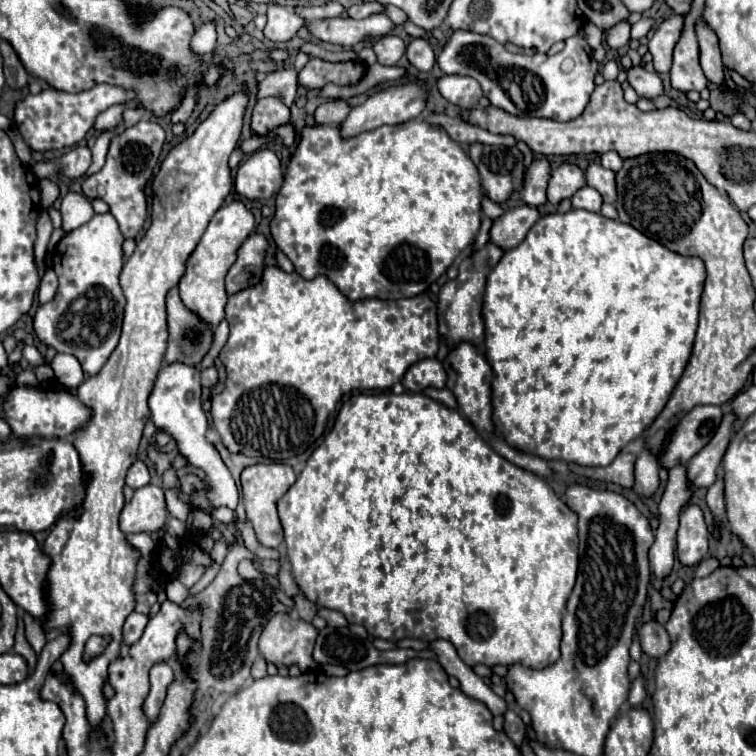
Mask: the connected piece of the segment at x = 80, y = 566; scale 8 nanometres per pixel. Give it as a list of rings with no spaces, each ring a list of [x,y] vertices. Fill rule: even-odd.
[[[242,89],[218,103],[196,131],[174,145],[164,157],[160,171],[152,181],[150,227],[138,241],[134,253],[126,259],[120,275],[126,297],[120,343],[100,373],[88,377],[78,387],[78,399],[92,409],[86,427],[72,433],[72,445],[82,463],[86,495],[80,505],[82,513],[78,517],[64,515],[58,519],[44,543],[44,553],[52,557],[52,567],[46,579],[50,613],[42,627],[44,631],[66,627],[72,635],[72,643],[62,653],[60,661],[86,701],[86,713],[92,727],[100,725],[106,717],[102,687],[108,679],[108,665],[120,651],[122,625],[136,605],[136,595],[130,587],[140,553],[126,543],[124,533],[118,527],[118,515],[124,507],[124,477],[128,467],[136,461],[142,429],[146,421],[150,421],[148,397],[164,359],[164,345],[168,339],[166,293],[180,281],[188,253],[196,249],[208,221],[232,191],[228,157],[240,139],[248,101],[250,97],[246,89]],[[90,635],[110,635],[112,643],[100,657],[84,663],[82,649]]]

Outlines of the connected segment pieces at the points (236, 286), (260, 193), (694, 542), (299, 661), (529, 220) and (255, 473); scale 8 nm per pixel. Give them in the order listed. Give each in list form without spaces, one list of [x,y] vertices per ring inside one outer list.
[[[252,233],[236,251],[236,261],[228,269],[226,275],[226,293],[238,293],[240,289],[246,289],[248,285],[254,285],[262,277],[264,269],[264,253],[266,253],[268,241],[260,233]]]
[[[260,149],[252,153],[236,173],[236,191],[246,199],[270,199],[278,193],[282,165],[274,151]]]
[[[688,505],[680,513],[680,527],[676,535],[676,555],[686,567],[694,567],[708,553],[708,529],[700,507]]]
[[[276,613],[260,635],[260,653],[274,665],[298,665],[302,671],[318,669],[312,661],[312,645],[316,641],[312,623],[292,619],[288,613]]]
[[[518,205],[506,209],[498,219],[492,221],[490,241],[498,245],[502,251],[508,251],[526,237],[528,229],[538,221],[538,217],[540,213],[536,211],[536,207],[530,205]]]
[[[268,463],[268,465],[250,465],[242,471],[242,499],[246,505],[246,517],[252,523],[258,541],[264,547],[278,547],[284,541],[282,525],[276,513],[278,499],[290,489],[290,485],[296,481],[296,475],[290,465],[282,463]]]

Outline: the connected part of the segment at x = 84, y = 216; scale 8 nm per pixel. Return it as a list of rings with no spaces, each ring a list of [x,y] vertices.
[[[80,193],[64,195],[62,203],[60,203],[60,213],[62,213],[62,229],[66,233],[78,229],[80,225],[84,225],[86,221],[90,221],[94,217],[90,199]]]

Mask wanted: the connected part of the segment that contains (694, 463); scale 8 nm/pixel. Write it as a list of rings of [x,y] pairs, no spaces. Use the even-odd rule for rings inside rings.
[[[726,413],[724,421],[720,423],[720,429],[714,433],[712,441],[692,457],[686,465],[686,479],[692,487],[710,487],[716,481],[716,469],[722,463],[722,457],[726,453],[726,447],[730,443],[730,435],[734,431],[732,425],[732,413]]]

